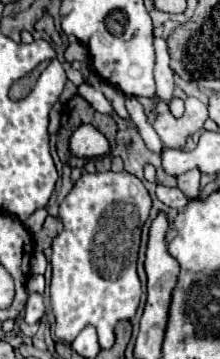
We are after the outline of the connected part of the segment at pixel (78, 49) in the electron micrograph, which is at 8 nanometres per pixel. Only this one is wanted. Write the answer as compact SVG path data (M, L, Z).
M76 41L67 47L65 58L69 63L73 61L86 61L88 59L88 52L80 42Z

